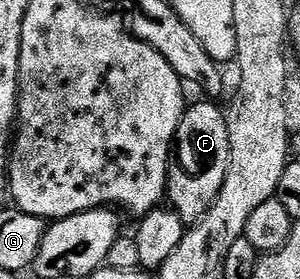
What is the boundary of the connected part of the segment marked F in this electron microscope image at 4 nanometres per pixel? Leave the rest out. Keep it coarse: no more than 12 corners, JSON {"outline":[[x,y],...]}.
{"outline":[[224,107],[183,111],[167,198],[185,224],[209,212],[231,167]]}

